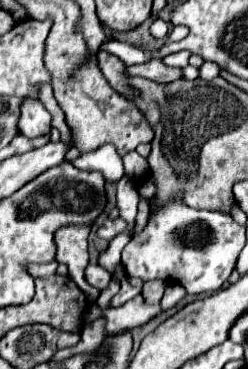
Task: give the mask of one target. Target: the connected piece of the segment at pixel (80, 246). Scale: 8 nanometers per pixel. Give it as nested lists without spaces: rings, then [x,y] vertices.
[[[91,224],[85,226],[65,226],[59,228],[55,234],[55,244],[57,244],[57,262],[63,262],[69,266],[69,278],[85,292],[89,302],[95,302],[99,296],[99,290],[93,288],[83,272],[89,262],[87,254],[87,238],[91,232]]]

